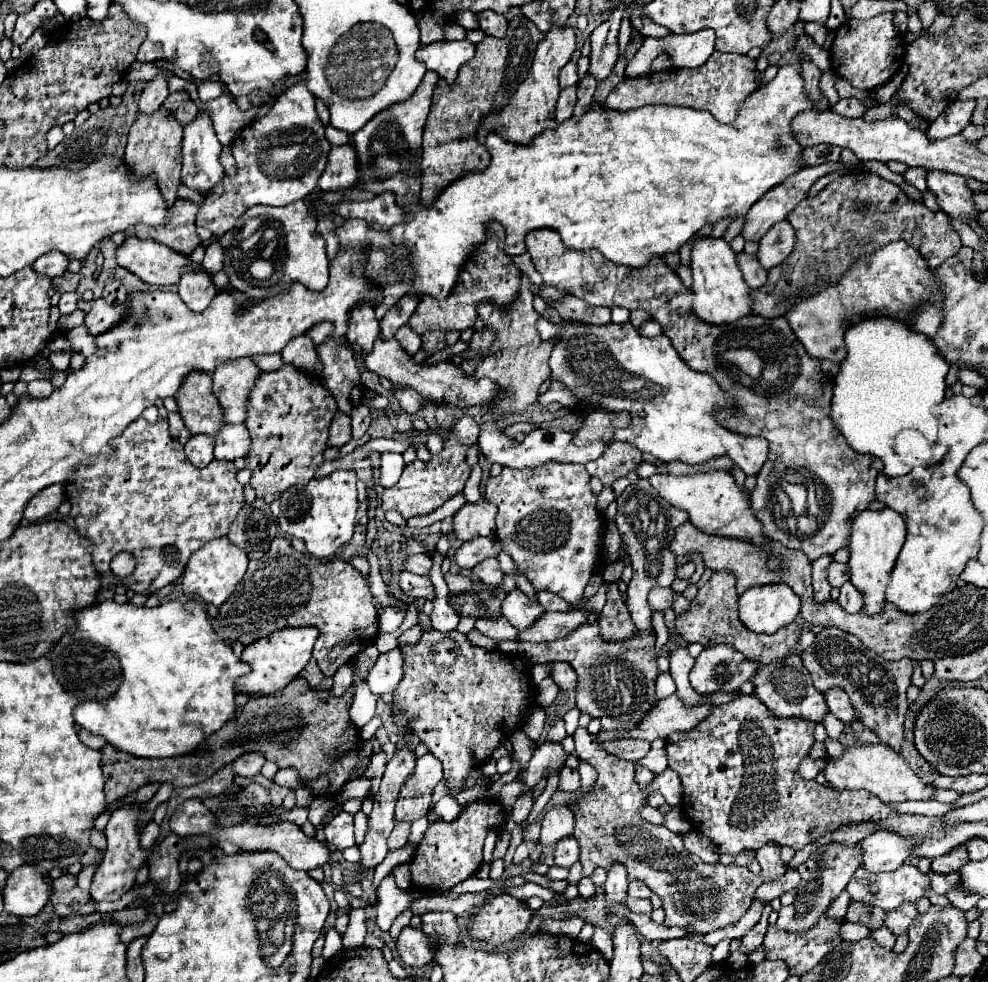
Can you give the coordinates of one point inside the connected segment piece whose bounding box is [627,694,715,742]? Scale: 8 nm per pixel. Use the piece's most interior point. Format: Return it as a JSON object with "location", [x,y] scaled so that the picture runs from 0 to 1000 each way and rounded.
{"location":[679,728]}

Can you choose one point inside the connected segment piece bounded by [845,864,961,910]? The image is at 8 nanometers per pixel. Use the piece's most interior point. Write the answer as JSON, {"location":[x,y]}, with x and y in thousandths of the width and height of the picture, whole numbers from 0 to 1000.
{"location":[900,906]}

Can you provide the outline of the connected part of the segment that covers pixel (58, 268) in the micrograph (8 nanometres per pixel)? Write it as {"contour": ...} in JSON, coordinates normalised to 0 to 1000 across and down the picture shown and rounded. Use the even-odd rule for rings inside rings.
{"contour":[[[50,257],[41,263],[37,263],[33,267],[33,275],[37,279],[44,279],[44,281],[50,281],[50,283],[56,283],[56,281],[62,281],[64,277],[68,277],[68,261],[64,257]]]}

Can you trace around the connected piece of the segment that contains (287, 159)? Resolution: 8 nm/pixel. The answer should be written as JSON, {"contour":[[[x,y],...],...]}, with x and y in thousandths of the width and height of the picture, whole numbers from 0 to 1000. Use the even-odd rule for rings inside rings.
{"contour":[[[309,73],[303,75],[303,84],[290,90],[280,102],[278,108],[260,124],[252,126],[250,130],[244,132],[244,136],[236,143],[234,153],[240,163],[240,179],[228,179],[220,191],[207,202],[207,206],[201,210],[199,218],[199,230],[212,232],[218,240],[226,240],[232,236],[240,222],[246,220],[248,214],[266,208],[266,210],[290,210],[295,206],[311,202],[311,198],[317,198],[321,193],[321,183],[325,175],[331,169],[331,159],[335,153],[335,147],[329,141],[329,128],[325,126],[321,114],[319,114],[319,98],[311,92],[309,84]]]}

